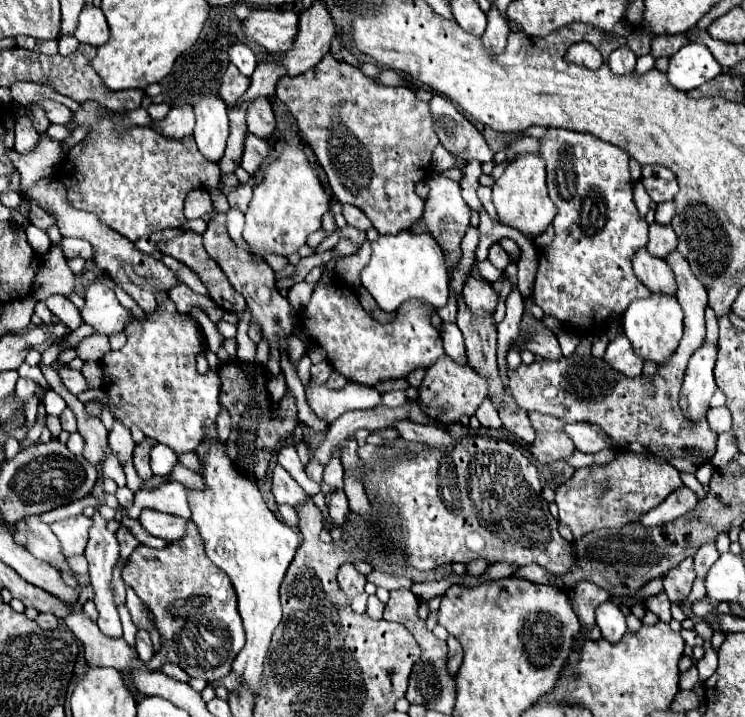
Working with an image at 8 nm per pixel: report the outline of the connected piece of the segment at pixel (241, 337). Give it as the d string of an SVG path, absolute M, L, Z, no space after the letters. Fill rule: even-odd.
M247 308L242 320L238 323L236 333L237 357L241 362L254 362L256 356L256 344L248 336L250 322L251 313Z

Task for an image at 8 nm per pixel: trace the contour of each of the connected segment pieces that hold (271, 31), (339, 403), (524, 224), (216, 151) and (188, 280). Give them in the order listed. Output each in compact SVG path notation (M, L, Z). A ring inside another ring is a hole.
M256 9L242 21L244 37L260 43L266 51L290 51L298 33L296 11L270 11Z
M310 381L306 389L306 399L312 411L328 423L338 419L346 411L374 409L380 405L380 393L374 387L360 383L348 383L344 389L332 391L326 385L316 385L314 381Z
M538 153L516 157L504 171L504 175L492 187L492 201L496 205L498 221L518 229L526 237L538 237L554 219L556 205L548 197L546 169Z
M202 97L194 105L194 113L196 113L196 127L194 127L196 145L208 161L218 163L220 157L224 155L228 139L226 105L218 97Z
M164 255L162 261L164 261L164 265L168 265L168 267L180 277L180 281L182 281L184 285L188 285L194 293L198 293L198 295L208 295L208 289L204 287L204 283L200 281L200 277L198 277L190 267L186 267L184 263L180 263L178 259L172 259L170 255Z

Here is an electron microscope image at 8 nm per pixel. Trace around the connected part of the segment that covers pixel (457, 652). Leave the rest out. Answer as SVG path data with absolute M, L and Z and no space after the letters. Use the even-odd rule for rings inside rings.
M448 637L448 675L456 675L458 673L458 667L462 665L462 647L460 643L454 639L454 637Z

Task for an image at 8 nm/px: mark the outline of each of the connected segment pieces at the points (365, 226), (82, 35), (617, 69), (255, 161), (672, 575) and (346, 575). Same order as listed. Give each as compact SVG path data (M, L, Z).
M344 205L344 211L342 211L344 219L348 221L348 225L360 229L360 231L368 231L372 227L370 219L358 209L358 207L352 207L352 205Z
M84 7L80 13L80 23L74 33L80 43L88 43L94 47L104 45L110 39L110 29L104 13L98 7Z
M628 45L618 47L608 57L608 67L610 67L610 71L614 75L628 75L628 73L632 73L634 65L636 65L636 55L628 49Z
M248 133L246 143L244 143L244 155L242 155L242 169L250 175L254 175L258 171L258 167L262 165L262 161L268 157L270 145L264 139L254 137L252 133Z
M684 559L676 569L670 569L664 577L662 577L662 583L664 583L664 591L668 595L670 601L674 603L682 603L688 593L690 593L690 587L694 583L694 571L692 571L692 559Z
M344 563L338 571L338 585L340 589L344 591L346 599L352 601L356 595L360 595L364 591L364 585L366 585L366 579L364 575L360 575L352 563Z

